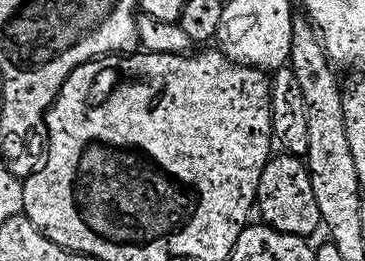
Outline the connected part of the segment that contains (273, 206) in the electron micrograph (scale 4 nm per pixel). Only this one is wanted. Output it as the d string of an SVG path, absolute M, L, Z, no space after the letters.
M277 153L269 158L259 173L256 202L264 226L274 227L279 233L309 237L316 227L322 226L319 204L315 201L309 169L302 156Z

